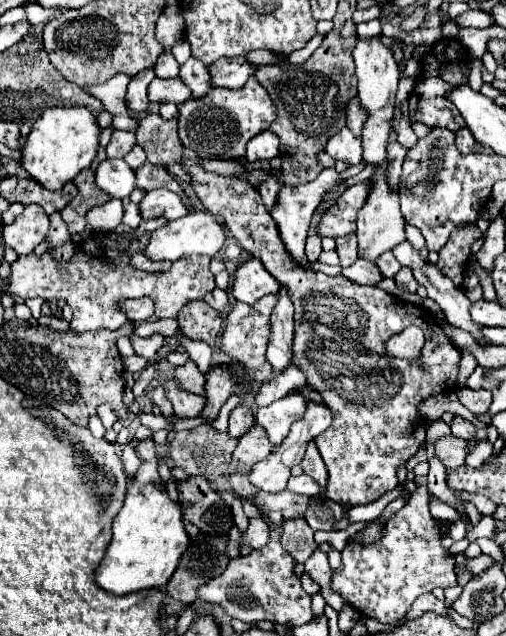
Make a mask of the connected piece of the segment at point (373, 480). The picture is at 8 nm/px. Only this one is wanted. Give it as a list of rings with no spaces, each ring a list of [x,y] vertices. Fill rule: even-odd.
[[[183,155],[179,163],[189,173],[191,187],[203,201],[205,209],[225,221],[233,237],[239,241],[243,249],[251,253],[251,257],[263,261],[265,269],[287,289],[289,299],[295,305],[293,363],[303,371],[307,385],[323,397],[323,401],[333,413],[331,427],[323,431],[319,437],[315,437],[315,443],[329,473],[329,481],[323,495],[335,503],[343,503],[345,507],[367,505],[377,501],[383,493],[399,485],[397,467],[411,459],[425,441],[425,423],[417,413],[417,405],[431,395],[443,393],[447,385],[457,385],[457,371],[461,359],[459,349],[443,333],[439,321],[429,311],[413,303],[407,303],[395,295],[389,295],[377,287],[363,287],[351,283],[349,279],[343,279],[341,275],[329,277],[321,271],[311,271],[309,267],[301,267],[299,263],[295,263],[293,257],[287,253],[277,223],[271,219],[267,207],[263,205],[259,191],[251,187],[251,183],[247,183],[245,177],[221,177],[217,173],[209,173],[193,155]],[[409,325],[417,325],[425,333],[425,345],[417,361],[393,357],[385,349],[389,337],[401,333]]]

